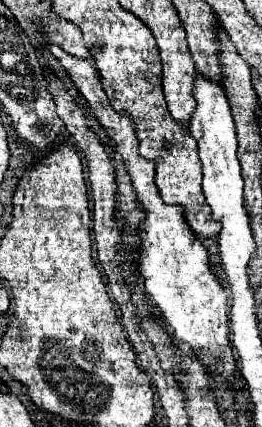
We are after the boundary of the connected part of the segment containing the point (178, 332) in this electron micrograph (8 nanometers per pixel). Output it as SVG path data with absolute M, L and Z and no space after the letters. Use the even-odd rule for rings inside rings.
M48 46L48 50L60 60L60 64L68 70L72 82L82 92L82 96L88 102L88 108L98 118L100 126L110 136L112 144L116 146L116 152L124 158L126 170L132 178L134 190L138 194L140 206L146 210L146 220L142 222L142 246L140 246L140 276L148 294L150 306L160 312L160 318L164 320L164 326L170 330L170 334L176 340L186 342L194 352L206 352L214 358L212 366L216 376L228 384L228 392L232 398L238 398L246 392L246 382L238 374L236 362L232 358L230 340L228 340L228 296L222 288L222 282L210 272L208 264L208 252L200 240L194 238L192 230L188 228L182 208L170 206L162 202L156 182L154 182L154 162L144 160L138 154L138 138L134 134L134 124L126 114L118 114L102 88L98 70L94 68L92 60L76 58L66 54L60 46Z

